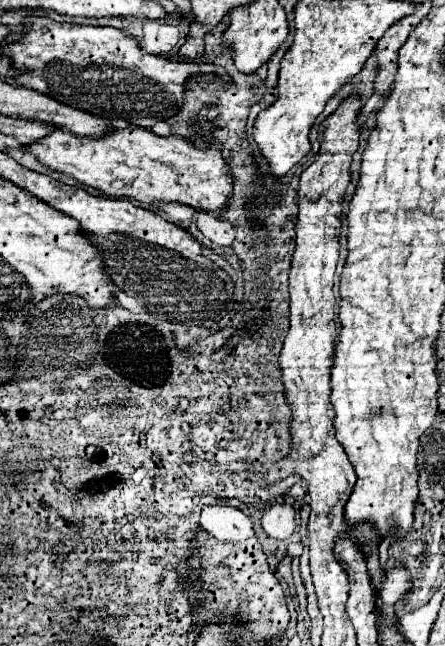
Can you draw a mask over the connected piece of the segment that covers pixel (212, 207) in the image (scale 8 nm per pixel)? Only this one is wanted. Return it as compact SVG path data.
M54 130L50 136L42 140L42 144L32 144L26 148L32 156L36 156L42 164L52 170L64 172L108 196L114 198L134 198L144 204L162 204L162 202L180 202L194 210L208 210L208 212L222 212L228 206L232 196L232 170L224 162L222 152L216 148L196 148L190 140L180 136L156 136L150 130L114 130L104 138L86 138L76 136L68 130Z

